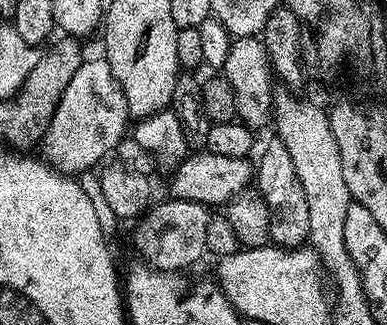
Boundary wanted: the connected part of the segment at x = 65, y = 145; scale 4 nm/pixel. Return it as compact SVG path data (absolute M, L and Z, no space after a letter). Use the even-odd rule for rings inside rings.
M81 60L78 71L74 71L70 83L66 83L62 91L48 128L44 130L43 160L57 173L65 175L79 175L95 170L101 164L99 161L107 153L111 154L126 137L128 124L130 125L130 118L124 91L110 71L107 61Z

